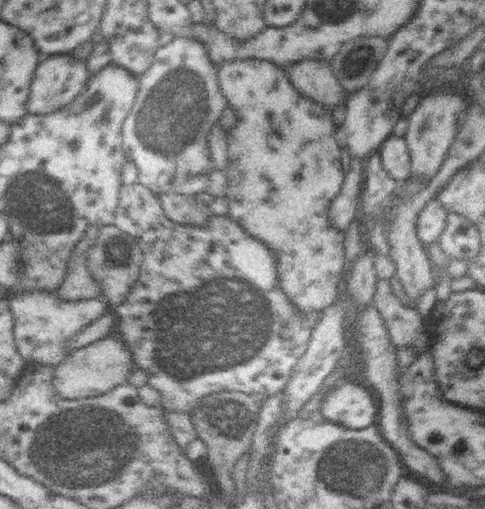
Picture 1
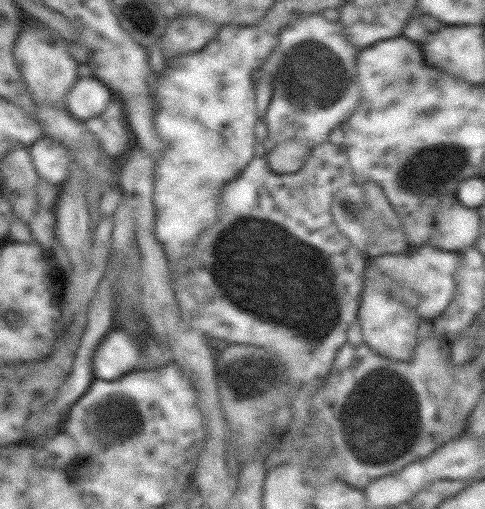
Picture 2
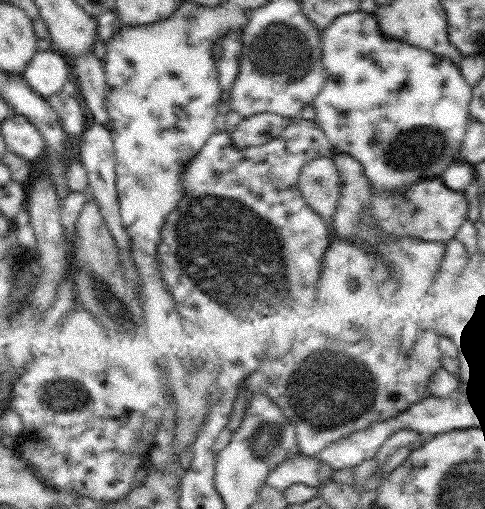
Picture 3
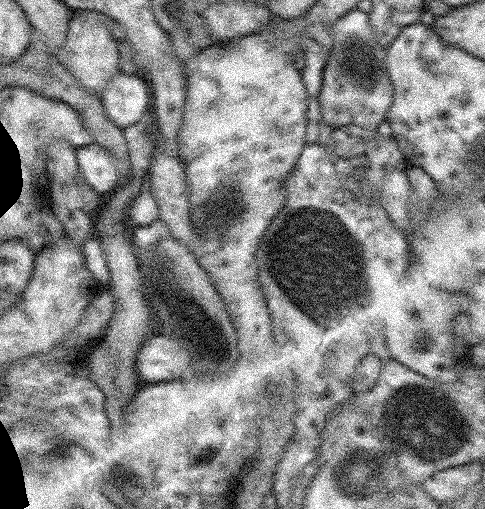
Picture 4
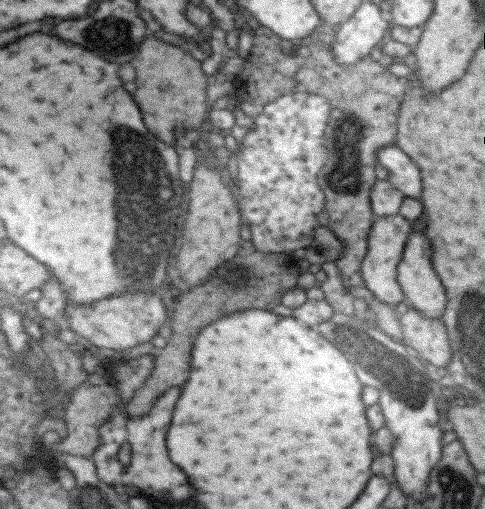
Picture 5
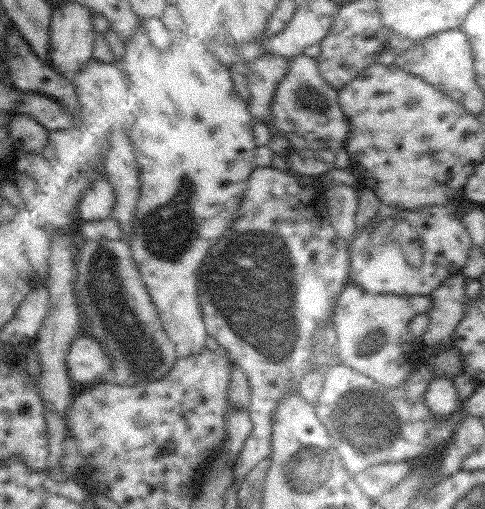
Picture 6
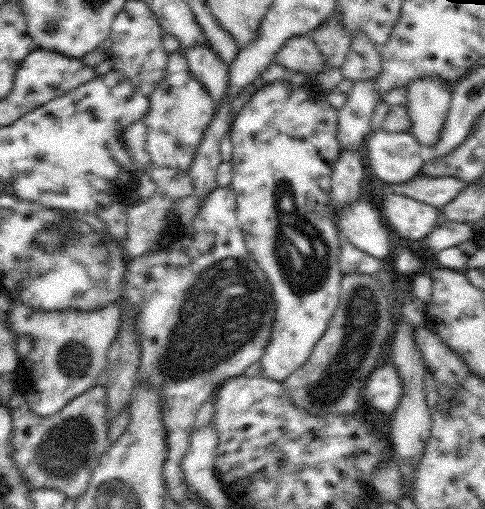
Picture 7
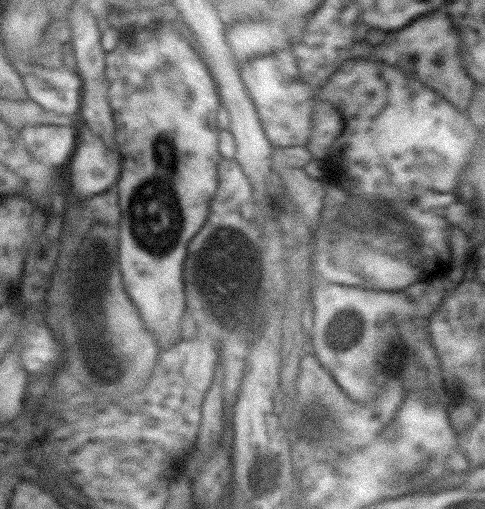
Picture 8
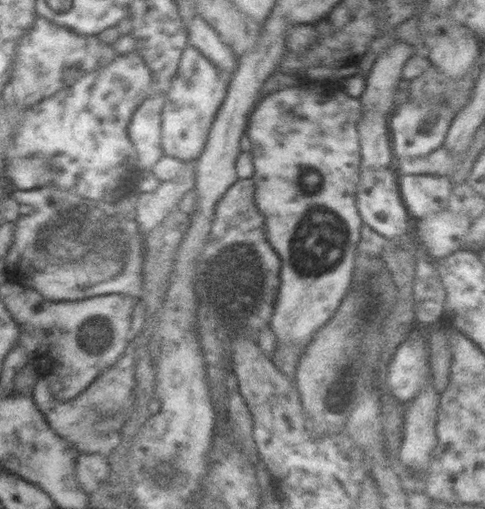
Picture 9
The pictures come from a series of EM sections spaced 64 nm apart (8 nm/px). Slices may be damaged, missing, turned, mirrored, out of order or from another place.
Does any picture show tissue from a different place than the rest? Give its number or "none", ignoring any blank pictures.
5

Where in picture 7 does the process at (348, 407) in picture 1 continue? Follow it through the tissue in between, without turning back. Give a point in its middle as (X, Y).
(384, 390)

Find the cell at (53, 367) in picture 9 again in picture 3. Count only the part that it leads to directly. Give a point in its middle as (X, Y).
(347, 288)

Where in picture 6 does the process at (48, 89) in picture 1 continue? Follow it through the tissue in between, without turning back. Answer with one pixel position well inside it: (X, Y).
(445, 59)

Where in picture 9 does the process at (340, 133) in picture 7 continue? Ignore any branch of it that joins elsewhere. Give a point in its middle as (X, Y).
(382, 80)

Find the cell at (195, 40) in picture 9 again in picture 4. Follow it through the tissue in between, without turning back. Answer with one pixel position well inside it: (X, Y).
(312, 74)

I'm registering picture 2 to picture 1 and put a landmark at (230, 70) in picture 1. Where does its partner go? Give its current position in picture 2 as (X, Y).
(259, 37)

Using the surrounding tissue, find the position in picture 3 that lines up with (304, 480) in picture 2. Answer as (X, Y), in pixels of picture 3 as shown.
(254, 458)

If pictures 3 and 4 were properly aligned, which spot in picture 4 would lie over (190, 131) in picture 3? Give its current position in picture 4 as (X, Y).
(282, 146)

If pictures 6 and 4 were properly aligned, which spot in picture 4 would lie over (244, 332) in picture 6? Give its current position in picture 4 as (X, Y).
(310, 308)

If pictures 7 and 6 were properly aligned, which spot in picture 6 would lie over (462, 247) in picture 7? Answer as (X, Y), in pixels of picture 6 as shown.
(22, 174)

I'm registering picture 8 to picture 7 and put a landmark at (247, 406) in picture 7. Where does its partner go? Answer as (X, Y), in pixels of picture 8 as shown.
(186, 373)

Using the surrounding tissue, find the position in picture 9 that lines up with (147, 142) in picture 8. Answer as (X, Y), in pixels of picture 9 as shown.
(328, 177)

